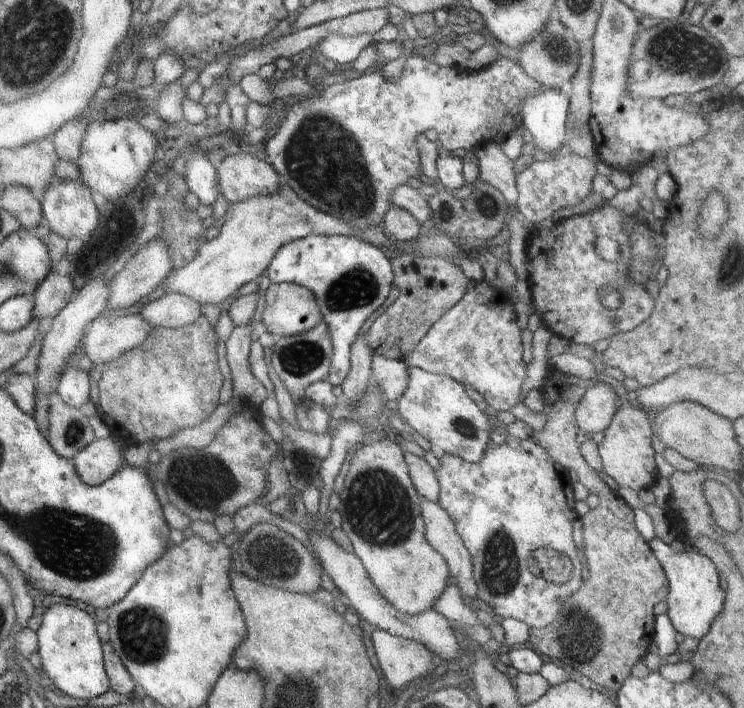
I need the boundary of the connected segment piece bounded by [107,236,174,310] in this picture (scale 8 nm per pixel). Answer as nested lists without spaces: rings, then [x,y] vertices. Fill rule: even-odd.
[[[162,237],[149,240],[144,246],[136,251],[136,254],[128,258],[124,268],[113,276],[111,280],[111,295],[108,301],[108,309],[124,310],[136,302],[150,296],[156,287],[161,284],[173,270],[169,244]]]

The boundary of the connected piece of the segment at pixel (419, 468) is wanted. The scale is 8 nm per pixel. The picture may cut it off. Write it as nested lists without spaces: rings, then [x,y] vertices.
[[[403,453],[412,484],[421,498],[436,503],[439,497],[438,479],[435,470],[424,457],[413,453]]]

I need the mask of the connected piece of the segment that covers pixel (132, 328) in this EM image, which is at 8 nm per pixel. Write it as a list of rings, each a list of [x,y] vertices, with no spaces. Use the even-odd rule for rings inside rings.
[[[104,313],[86,328],[81,340],[83,350],[94,364],[106,364],[142,344],[151,328],[136,314],[108,316]]]

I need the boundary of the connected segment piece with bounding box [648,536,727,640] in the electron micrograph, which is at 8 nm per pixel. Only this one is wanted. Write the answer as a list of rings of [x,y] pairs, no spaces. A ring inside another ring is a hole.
[[[656,536],[648,544],[669,580],[666,614],[672,626],[682,636],[691,636],[700,640],[710,630],[713,620],[722,612],[727,595],[727,592],[720,587],[720,575],[713,560],[696,550],[676,552]]]

